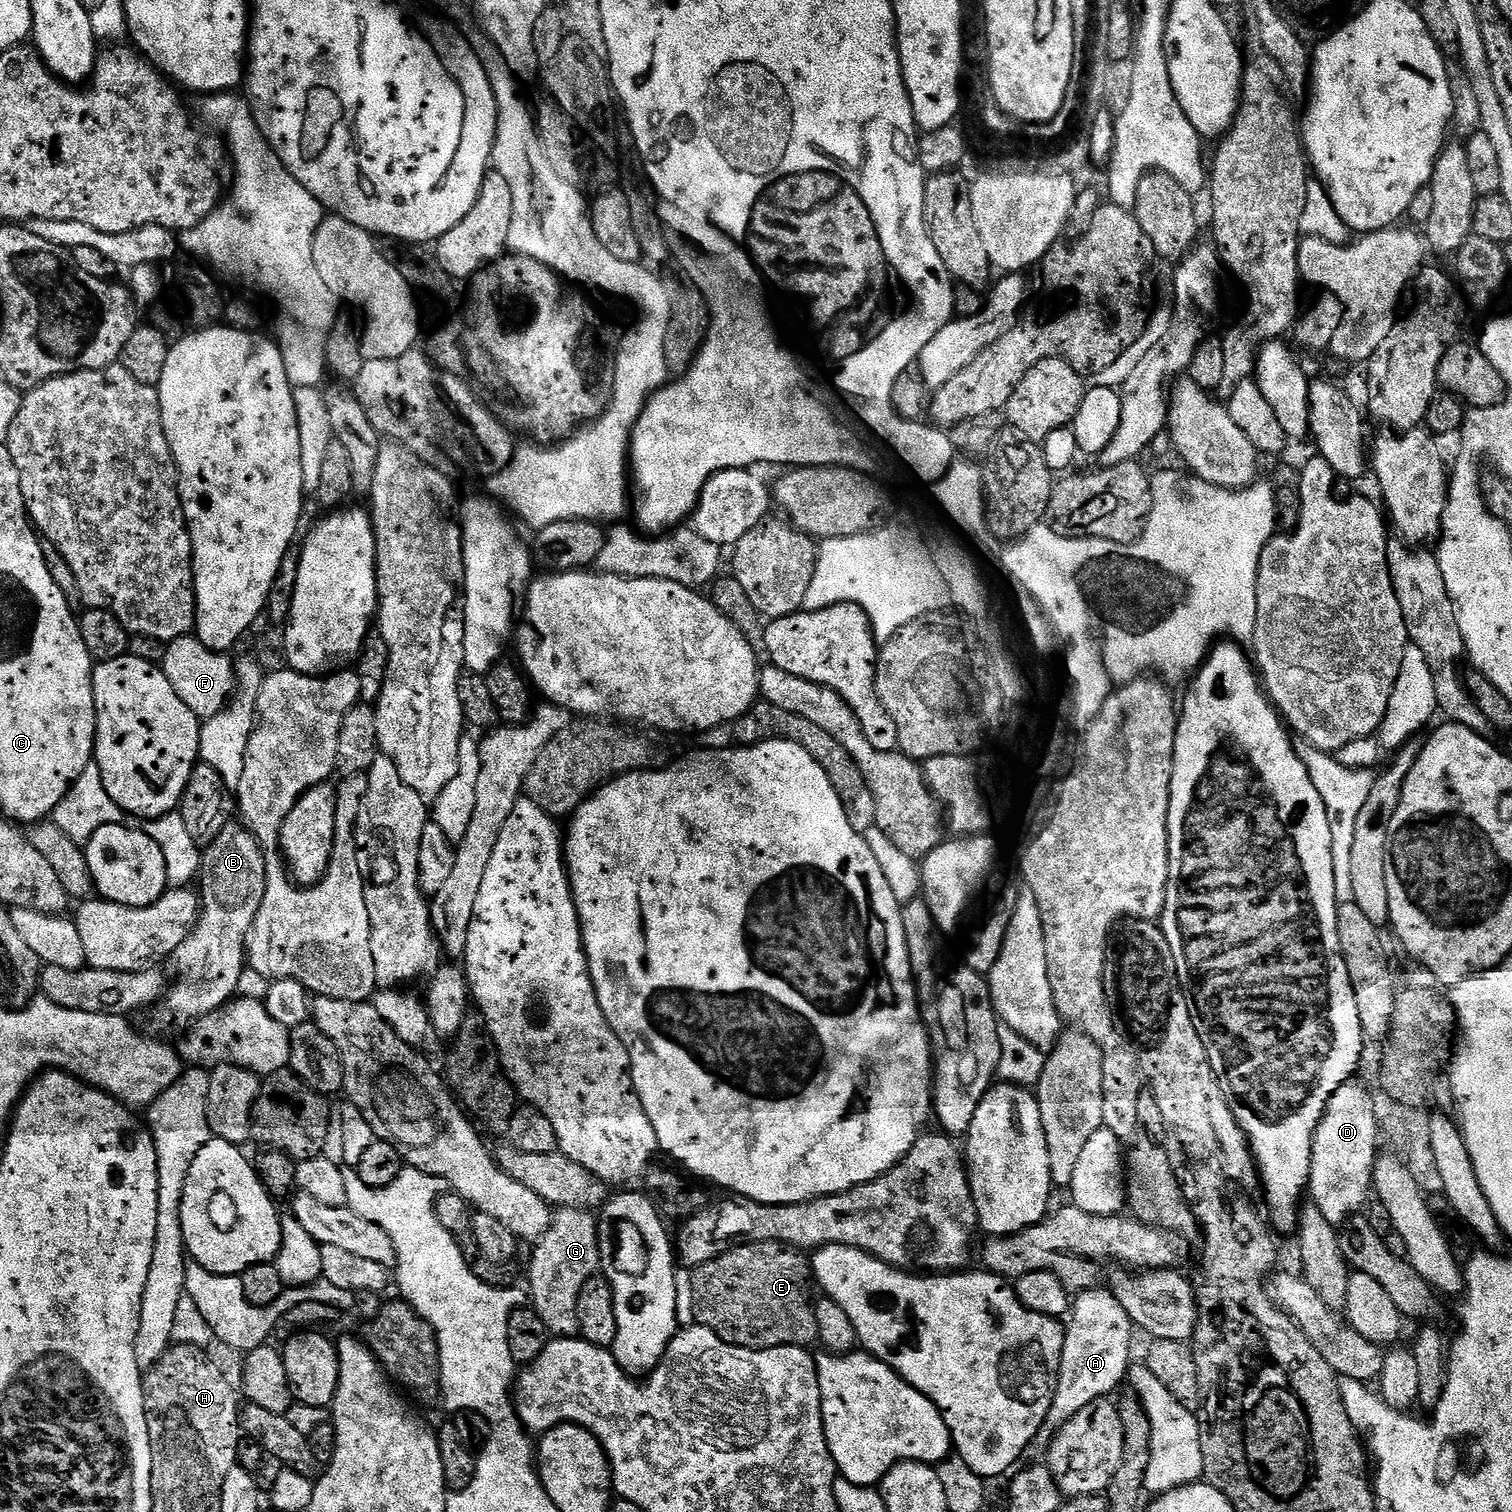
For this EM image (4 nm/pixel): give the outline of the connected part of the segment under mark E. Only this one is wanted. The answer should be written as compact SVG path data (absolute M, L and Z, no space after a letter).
M778 1240L770 1242L758 1242L757 1244L740 1244L737 1248L731 1248L726 1254L706 1262L702 1266L691 1269L694 1282L694 1314L696 1324L702 1328L709 1328L718 1338L722 1338L726 1344L733 1344L739 1348L808 1348L815 1345L818 1340L818 1318L816 1317L817 1301L812 1300L812 1288L814 1292L814 1277L809 1257L799 1248L793 1248L791 1244L782 1244Z

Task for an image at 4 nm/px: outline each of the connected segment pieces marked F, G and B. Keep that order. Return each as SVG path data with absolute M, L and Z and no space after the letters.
M195 635L183 636L177 640L167 641L164 649L163 669L166 678L170 678L170 686L174 686L174 694L190 706L190 710L200 719L206 721L214 718L232 699L237 687L236 664L231 655L210 650Z
M556 1208L550 1226L535 1241L532 1261L528 1264L526 1292L530 1306L546 1322L556 1338L580 1336L578 1326L578 1294L591 1276L601 1271L597 1217L587 1208Z
M230 822L212 845L203 849L199 884L200 919L186 942L171 954L170 965L176 971L176 981L173 984L171 981L166 995L151 1009L156 1028L188 1030L237 995L238 978L242 978L246 967L248 933L266 894L264 852L247 828Z

